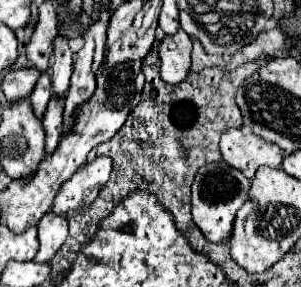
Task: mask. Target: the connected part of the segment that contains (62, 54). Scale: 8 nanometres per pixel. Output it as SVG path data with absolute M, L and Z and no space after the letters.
M58 36L54 42L54 56L52 56L50 68L52 68L52 74L50 74L52 94L56 98L62 98L68 92L68 82L72 76L72 50L68 46L68 40L62 36Z

